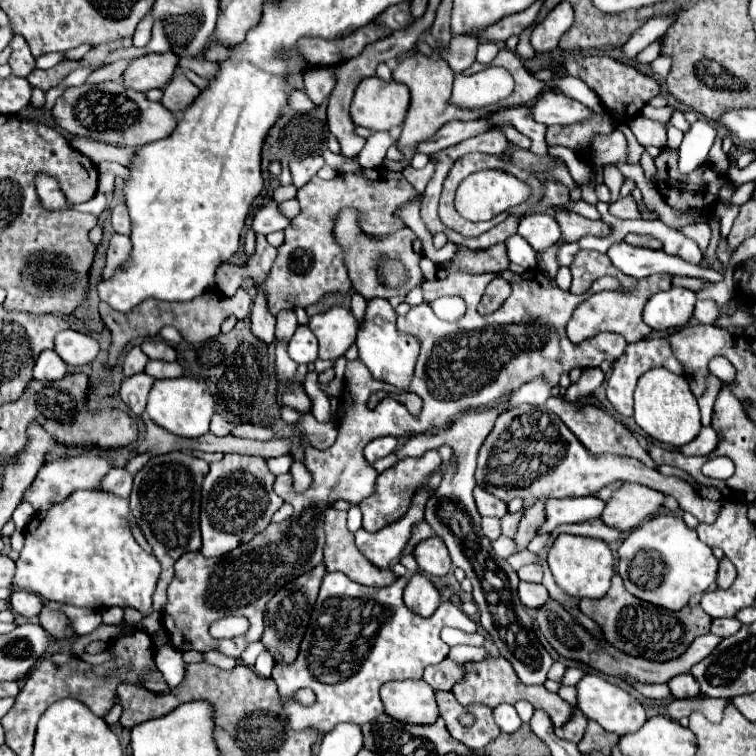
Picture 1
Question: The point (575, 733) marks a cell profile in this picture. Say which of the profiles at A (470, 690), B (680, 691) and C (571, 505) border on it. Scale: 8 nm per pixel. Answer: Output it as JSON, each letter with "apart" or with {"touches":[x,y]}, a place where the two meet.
{"A":{"touches":[567,721]},"B":"apart","C":"apart"}

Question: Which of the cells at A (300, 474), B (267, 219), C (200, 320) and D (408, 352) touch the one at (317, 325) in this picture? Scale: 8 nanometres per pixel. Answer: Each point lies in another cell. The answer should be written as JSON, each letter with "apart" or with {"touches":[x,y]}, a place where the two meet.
{"A":"apart","B":"apart","C":"apart","D":{"touches":[356,333]}}

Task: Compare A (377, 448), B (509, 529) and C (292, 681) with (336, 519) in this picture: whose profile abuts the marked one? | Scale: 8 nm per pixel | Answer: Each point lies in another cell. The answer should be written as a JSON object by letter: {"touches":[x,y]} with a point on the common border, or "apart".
{"A":"apart","B":"apart","C":{"touches":[360,583]}}

